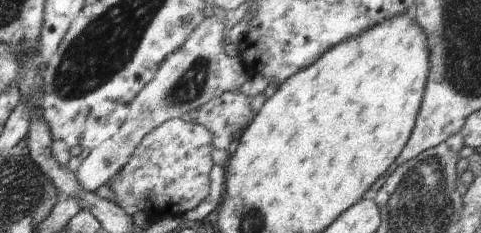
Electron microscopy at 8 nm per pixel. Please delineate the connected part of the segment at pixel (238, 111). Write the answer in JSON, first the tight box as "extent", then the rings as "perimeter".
{"extent":[195,91,255,149],"perimeter":[[[228,91],[218,95],[215,99],[208,101],[198,112],[195,121],[211,133],[212,144],[215,149],[229,149],[235,137],[239,137],[245,128],[252,122],[255,114],[251,109],[252,97],[244,95],[243,92]]]}

